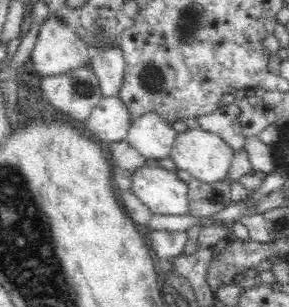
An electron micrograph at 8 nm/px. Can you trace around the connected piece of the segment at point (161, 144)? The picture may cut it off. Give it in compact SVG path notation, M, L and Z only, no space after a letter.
M147 111L133 119L126 140L145 159L169 157L178 133L163 117Z

